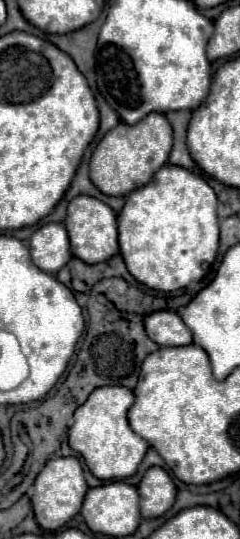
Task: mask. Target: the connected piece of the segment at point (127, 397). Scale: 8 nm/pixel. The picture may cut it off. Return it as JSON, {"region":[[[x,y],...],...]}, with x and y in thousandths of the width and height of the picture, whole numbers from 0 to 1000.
{"region":[[[425,716],[400,720],[367,742],[308,764],[308,787],[292,794],[292,831],[342,842],[375,876],[417,891],[550,883],[608,835],[617,820],[550,801],[525,779],[525,764],[558,746],[558,727],[517,716]]]}

